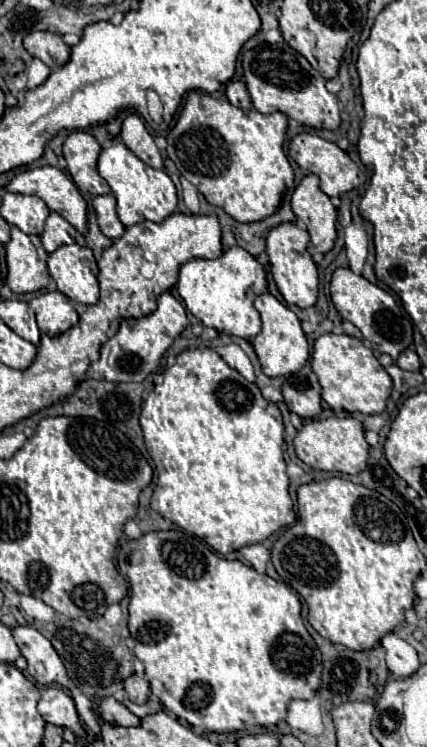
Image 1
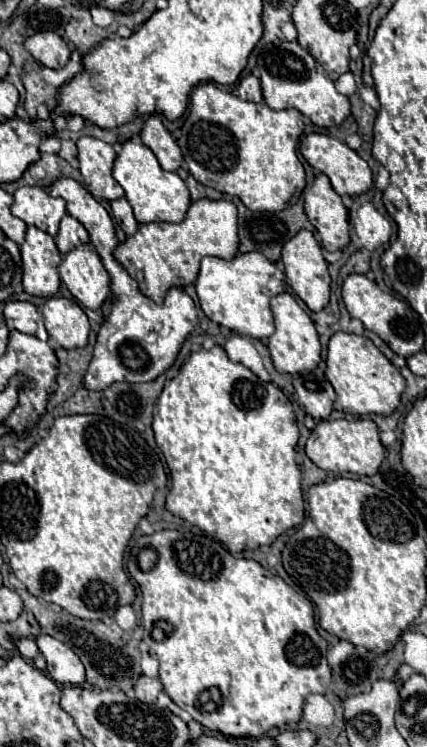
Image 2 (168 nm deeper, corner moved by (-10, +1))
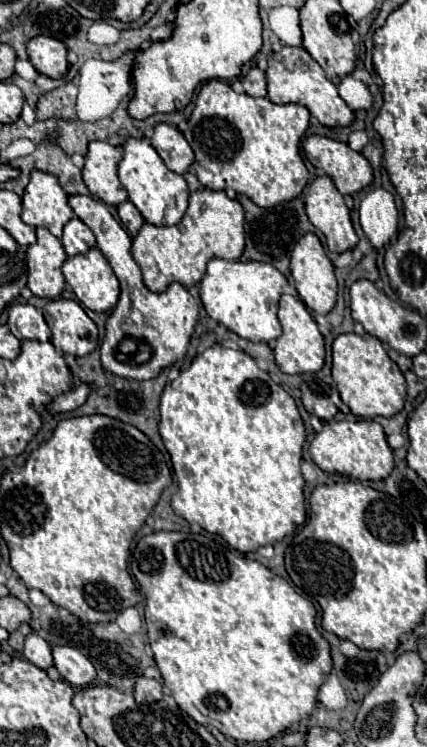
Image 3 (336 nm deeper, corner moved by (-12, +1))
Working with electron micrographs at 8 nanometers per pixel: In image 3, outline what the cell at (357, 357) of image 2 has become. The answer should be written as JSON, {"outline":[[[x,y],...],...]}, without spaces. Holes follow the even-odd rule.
{"outline":[[[344,333],[332,345],[332,379],[342,401],[356,417],[392,417],[402,411],[406,399],[406,381],[398,365],[388,357],[382,341],[374,335]]]}

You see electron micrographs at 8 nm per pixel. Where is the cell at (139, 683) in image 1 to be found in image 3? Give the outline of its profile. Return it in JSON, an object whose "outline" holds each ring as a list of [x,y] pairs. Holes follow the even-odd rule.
{"outline":[[[140,677],[134,685],[134,699],[138,703],[152,703],[162,699],[162,685],[156,679]]]}

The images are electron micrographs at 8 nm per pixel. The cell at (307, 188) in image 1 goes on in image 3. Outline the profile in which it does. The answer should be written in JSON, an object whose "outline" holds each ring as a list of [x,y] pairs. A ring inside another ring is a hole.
{"outline":[[[318,176],[305,188],[305,210],[310,223],[326,235],[330,253],[344,253],[356,247],[358,235],[354,233],[350,209],[344,205],[342,195],[330,177]]]}

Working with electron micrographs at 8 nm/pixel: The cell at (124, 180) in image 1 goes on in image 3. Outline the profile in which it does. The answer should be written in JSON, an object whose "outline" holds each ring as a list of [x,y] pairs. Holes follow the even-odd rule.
{"outline":[[[128,139],[124,157],[118,163],[118,177],[128,191],[128,199],[138,207],[142,217],[152,225],[178,225],[188,209],[188,185],[182,175],[170,171],[148,139]]]}

